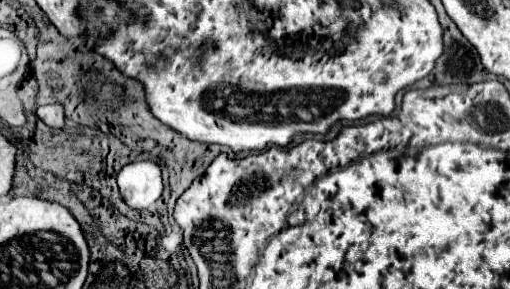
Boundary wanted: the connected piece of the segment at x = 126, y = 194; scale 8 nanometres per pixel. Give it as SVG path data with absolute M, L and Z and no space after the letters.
M153 161L129 163L119 171L117 185L129 207L149 209L163 193L161 167Z

